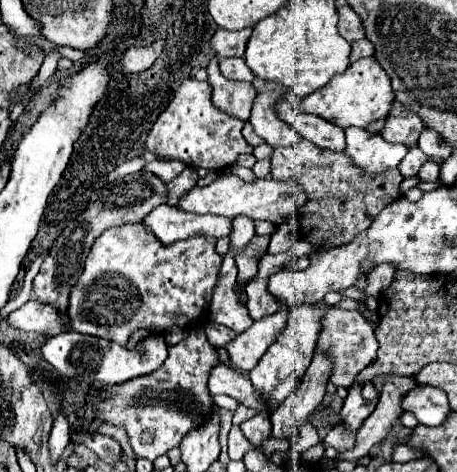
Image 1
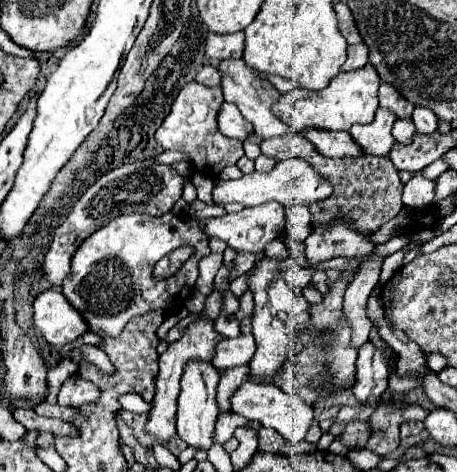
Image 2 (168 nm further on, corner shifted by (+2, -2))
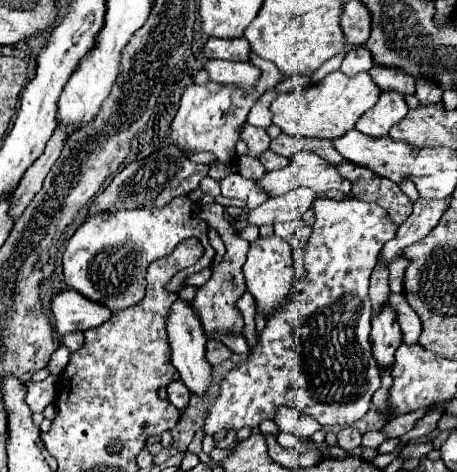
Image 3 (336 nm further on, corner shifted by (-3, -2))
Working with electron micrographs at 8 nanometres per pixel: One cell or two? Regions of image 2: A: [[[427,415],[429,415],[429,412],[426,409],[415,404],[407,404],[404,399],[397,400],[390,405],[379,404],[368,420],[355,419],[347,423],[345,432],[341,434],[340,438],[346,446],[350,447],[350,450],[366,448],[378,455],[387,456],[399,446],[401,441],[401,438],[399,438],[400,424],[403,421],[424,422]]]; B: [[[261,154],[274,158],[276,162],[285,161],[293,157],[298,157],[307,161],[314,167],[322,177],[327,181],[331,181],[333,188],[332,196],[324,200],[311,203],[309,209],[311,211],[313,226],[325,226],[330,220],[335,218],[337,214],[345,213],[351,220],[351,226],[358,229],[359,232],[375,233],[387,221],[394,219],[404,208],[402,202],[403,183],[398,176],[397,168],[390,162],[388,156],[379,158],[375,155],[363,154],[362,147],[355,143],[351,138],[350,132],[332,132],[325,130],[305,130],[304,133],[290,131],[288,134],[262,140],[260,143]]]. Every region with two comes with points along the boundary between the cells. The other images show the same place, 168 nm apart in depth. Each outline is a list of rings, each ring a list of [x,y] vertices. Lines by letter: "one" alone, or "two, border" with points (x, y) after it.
A: two, border (369, 419), (372, 429), (364, 445), (365, 447)
B: two, border (304, 133), (315, 148), (326, 156), (357, 157), (363, 155)

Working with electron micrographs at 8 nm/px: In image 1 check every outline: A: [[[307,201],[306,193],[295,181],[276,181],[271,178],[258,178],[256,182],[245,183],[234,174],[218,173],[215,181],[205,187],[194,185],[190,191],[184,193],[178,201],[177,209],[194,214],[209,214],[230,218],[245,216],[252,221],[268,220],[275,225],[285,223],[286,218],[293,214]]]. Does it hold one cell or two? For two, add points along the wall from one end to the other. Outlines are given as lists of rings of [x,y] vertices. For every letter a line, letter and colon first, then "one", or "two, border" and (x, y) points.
A: one

